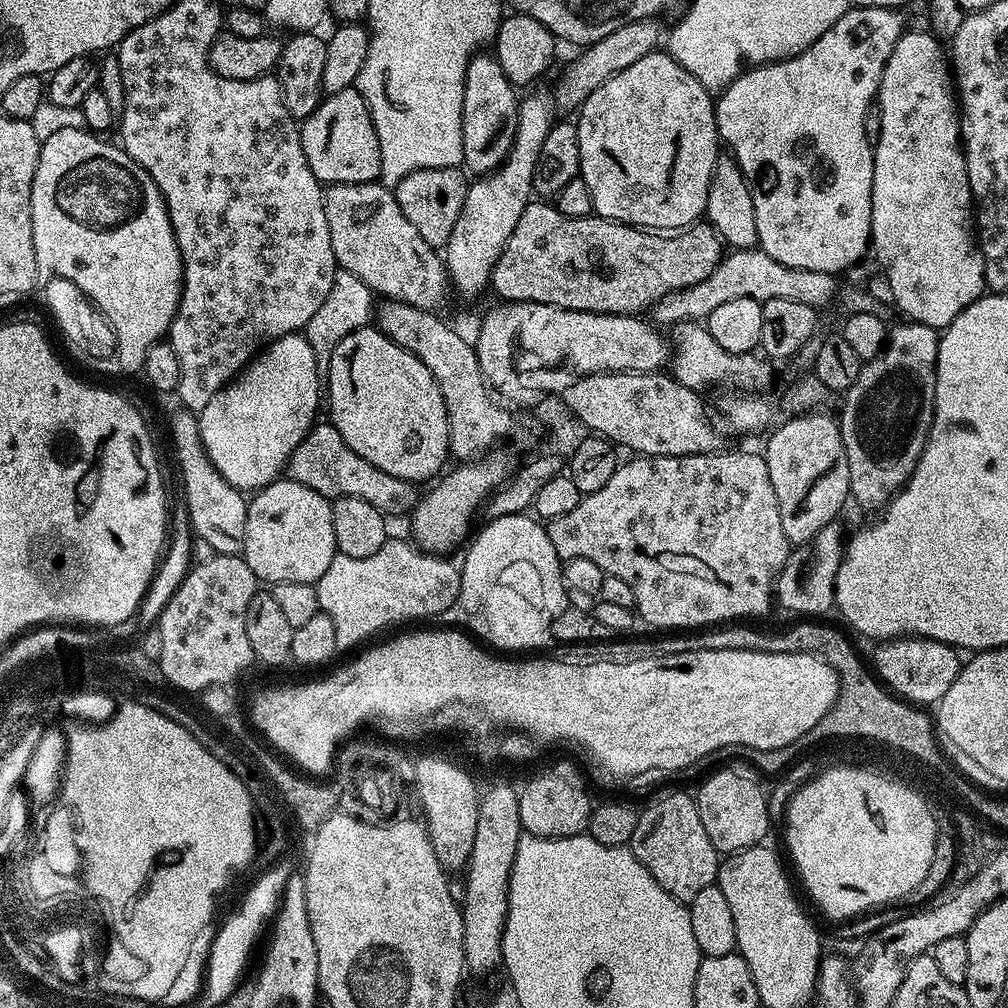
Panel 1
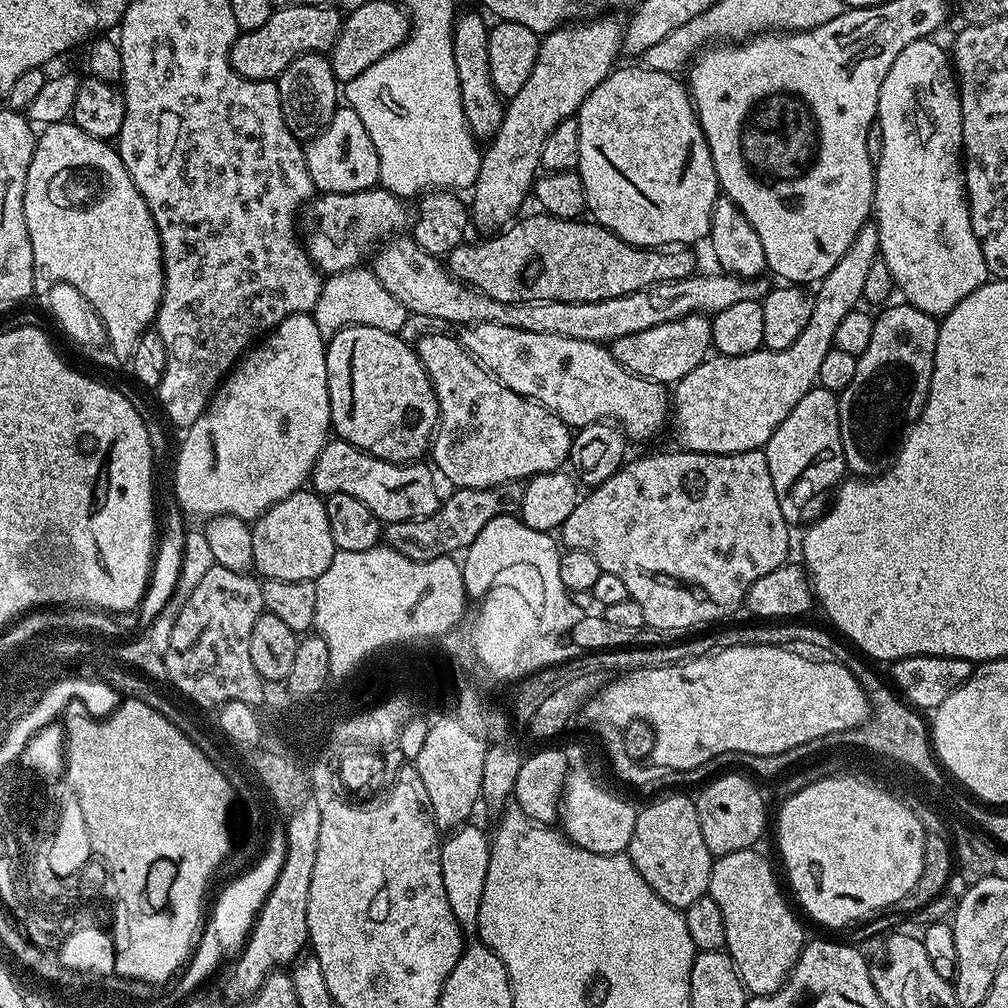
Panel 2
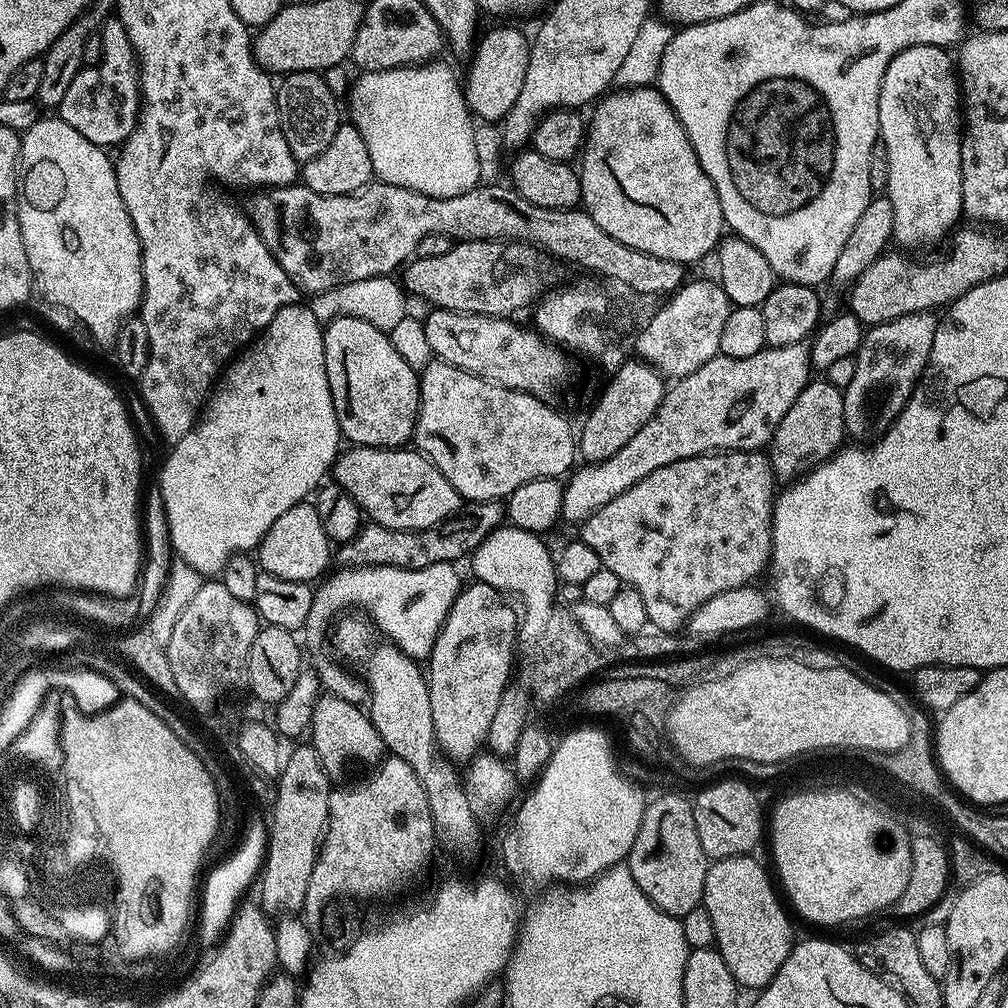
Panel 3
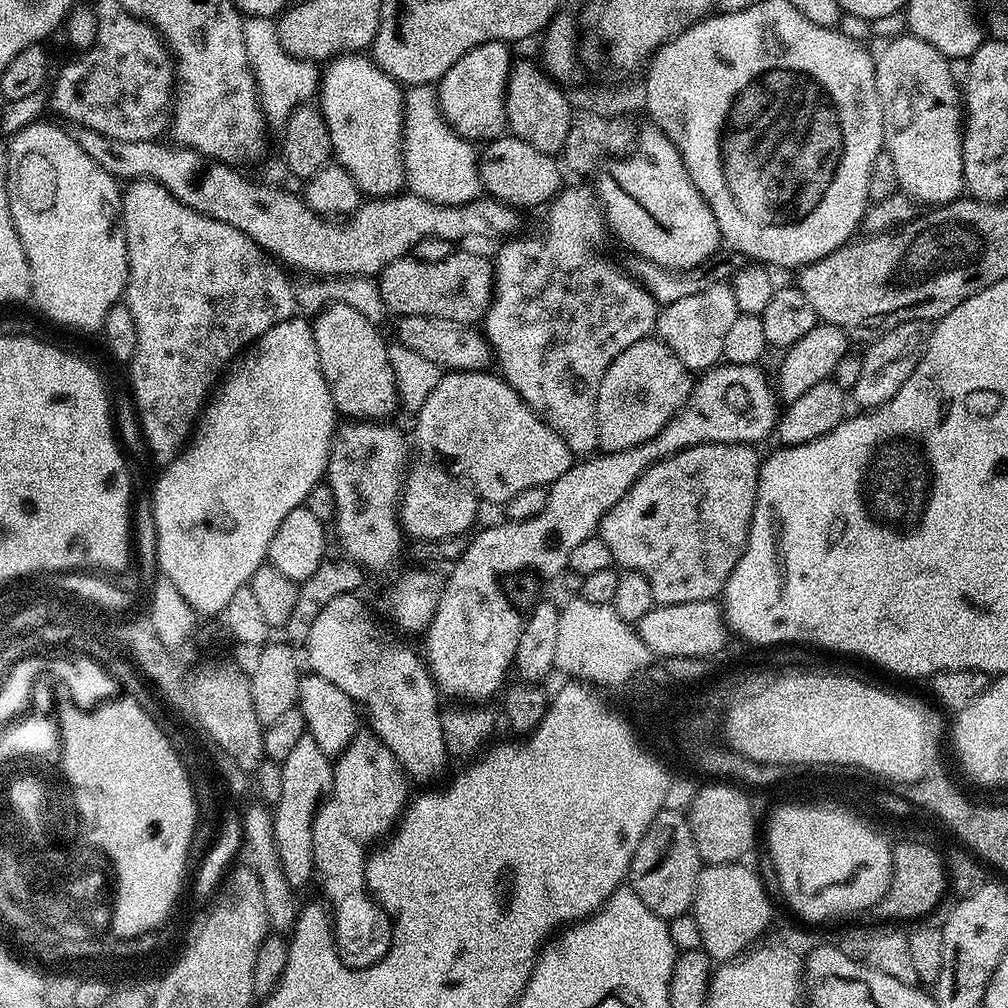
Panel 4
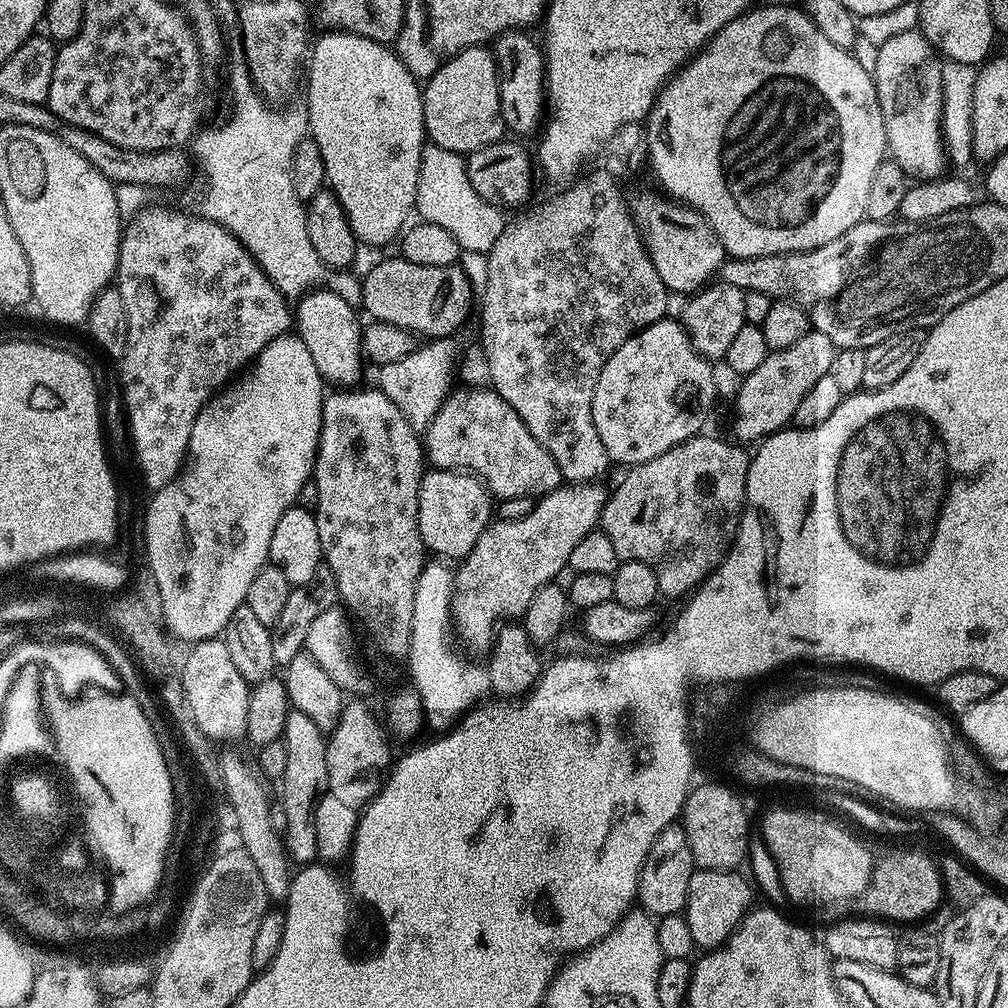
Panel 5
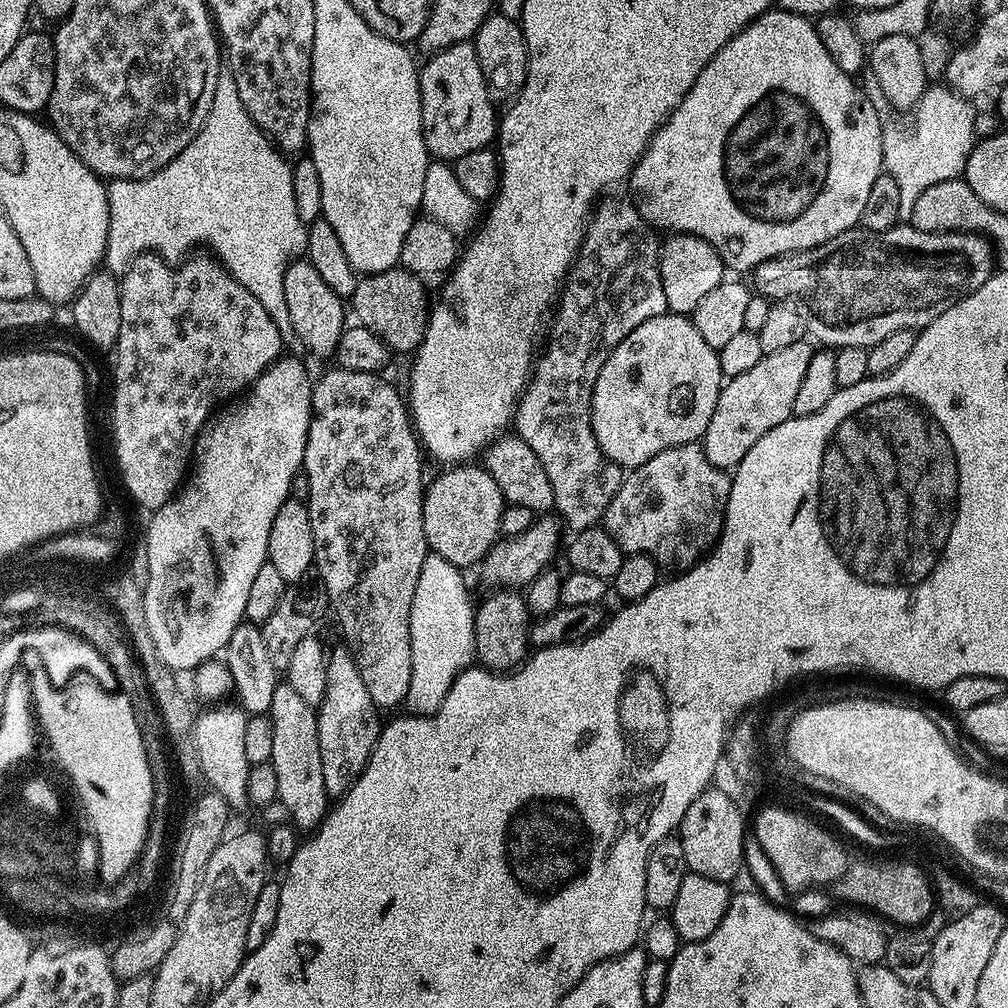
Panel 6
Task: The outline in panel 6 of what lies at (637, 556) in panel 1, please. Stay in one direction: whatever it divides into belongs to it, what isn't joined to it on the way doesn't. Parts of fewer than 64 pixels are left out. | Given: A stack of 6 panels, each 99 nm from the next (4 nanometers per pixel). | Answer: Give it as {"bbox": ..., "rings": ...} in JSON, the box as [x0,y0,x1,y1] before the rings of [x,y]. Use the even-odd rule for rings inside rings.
{"bbox":[602,443,731,570],"rings":[[[699,443],[679,444],[662,450],[662,454],[654,454],[650,462],[631,469],[623,477],[620,489],[604,512],[602,524],[624,554],[641,552],[651,556],[664,570],[692,568],[716,545],[724,528],[724,511],[731,489],[731,475],[712,464]]]}

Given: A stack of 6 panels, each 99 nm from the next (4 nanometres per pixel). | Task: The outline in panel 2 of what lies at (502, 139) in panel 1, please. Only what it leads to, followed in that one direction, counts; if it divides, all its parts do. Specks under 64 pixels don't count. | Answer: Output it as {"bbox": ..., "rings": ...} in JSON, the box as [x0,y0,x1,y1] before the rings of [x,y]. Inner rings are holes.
{"bbox":[452,10,506,142],"rings":[[[464,10],[457,15],[456,25],[452,28],[452,45],[454,46],[454,67],[458,69],[460,79],[464,117],[477,141],[487,142],[502,126],[506,104],[490,78],[490,50],[488,49],[490,24],[489,21],[483,20],[485,17],[479,11],[477,12]]]}

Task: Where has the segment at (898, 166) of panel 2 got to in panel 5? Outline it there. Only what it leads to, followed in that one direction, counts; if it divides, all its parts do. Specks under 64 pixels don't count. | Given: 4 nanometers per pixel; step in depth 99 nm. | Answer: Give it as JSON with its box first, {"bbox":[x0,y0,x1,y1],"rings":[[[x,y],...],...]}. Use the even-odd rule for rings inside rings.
{"bbox":[874,32,946,178],"rings":[[[896,32],[889,40],[880,40],[878,64],[874,75],[876,97],[882,106],[882,118],[886,126],[886,152],[896,160],[909,177],[936,178],[945,171],[946,153],[941,124],[943,122],[942,57],[923,32]]]}

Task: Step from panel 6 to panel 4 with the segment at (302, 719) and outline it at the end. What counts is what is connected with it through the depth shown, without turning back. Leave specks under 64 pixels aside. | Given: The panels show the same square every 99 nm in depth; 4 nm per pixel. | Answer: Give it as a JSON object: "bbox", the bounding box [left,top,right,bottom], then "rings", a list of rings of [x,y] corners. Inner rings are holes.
{"bbox":[272,734,333,889],"rings":[[[305,734],[298,738],[298,742],[290,749],[289,756],[280,764],[282,770],[282,798],[274,805],[272,821],[274,822],[274,842],[278,842],[278,858],[282,858],[282,874],[286,874],[286,882],[294,889],[303,889],[302,886],[314,876],[313,835],[311,827],[317,808],[332,790],[332,765],[333,761],[322,750],[318,750],[318,742]]]}

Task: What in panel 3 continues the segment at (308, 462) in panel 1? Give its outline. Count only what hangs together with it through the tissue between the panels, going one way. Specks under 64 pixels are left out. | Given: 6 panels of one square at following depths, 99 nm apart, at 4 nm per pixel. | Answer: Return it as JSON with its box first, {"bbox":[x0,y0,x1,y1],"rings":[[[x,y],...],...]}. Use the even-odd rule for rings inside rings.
{"bbox":[331,446,462,530],"rings":[[[352,446],[347,450],[337,455],[331,475],[335,483],[344,487],[360,503],[363,515],[371,523],[381,524],[390,530],[422,530],[437,527],[460,511],[462,501],[458,490],[450,486],[446,474],[431,464],[423,452],[408,446]]]}

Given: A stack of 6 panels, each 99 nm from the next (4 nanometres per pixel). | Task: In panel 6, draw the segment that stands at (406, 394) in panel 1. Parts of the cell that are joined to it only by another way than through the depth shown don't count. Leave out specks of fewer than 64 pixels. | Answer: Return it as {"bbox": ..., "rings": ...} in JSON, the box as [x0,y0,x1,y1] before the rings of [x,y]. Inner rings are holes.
{"bbox":[284,258,346,357],"rings":[[[296,258],[289,263],[284,275],[284,289],[290,332],[293,332],[314,355],[331,357],[346,327],[345,301],[338,294],[334,294],[334,290],[330,290],[326,282],[322,282],[318,270],[314,270],[314,266],[304,258]]]}

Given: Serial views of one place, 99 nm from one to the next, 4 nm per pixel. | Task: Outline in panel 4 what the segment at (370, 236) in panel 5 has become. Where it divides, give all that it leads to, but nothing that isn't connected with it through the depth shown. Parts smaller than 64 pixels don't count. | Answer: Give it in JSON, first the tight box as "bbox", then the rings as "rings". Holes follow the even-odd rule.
{"bbox":[318,55,405,197],"rings":[[[367,55],[338,56],[323,69],[318,89],[318,107],[324,115],[326,130],[330,130],[332,155],[335,163],[352,175],[365,197],[394,196],[405,187],[404,97],[401,85],[391,80]]]}

